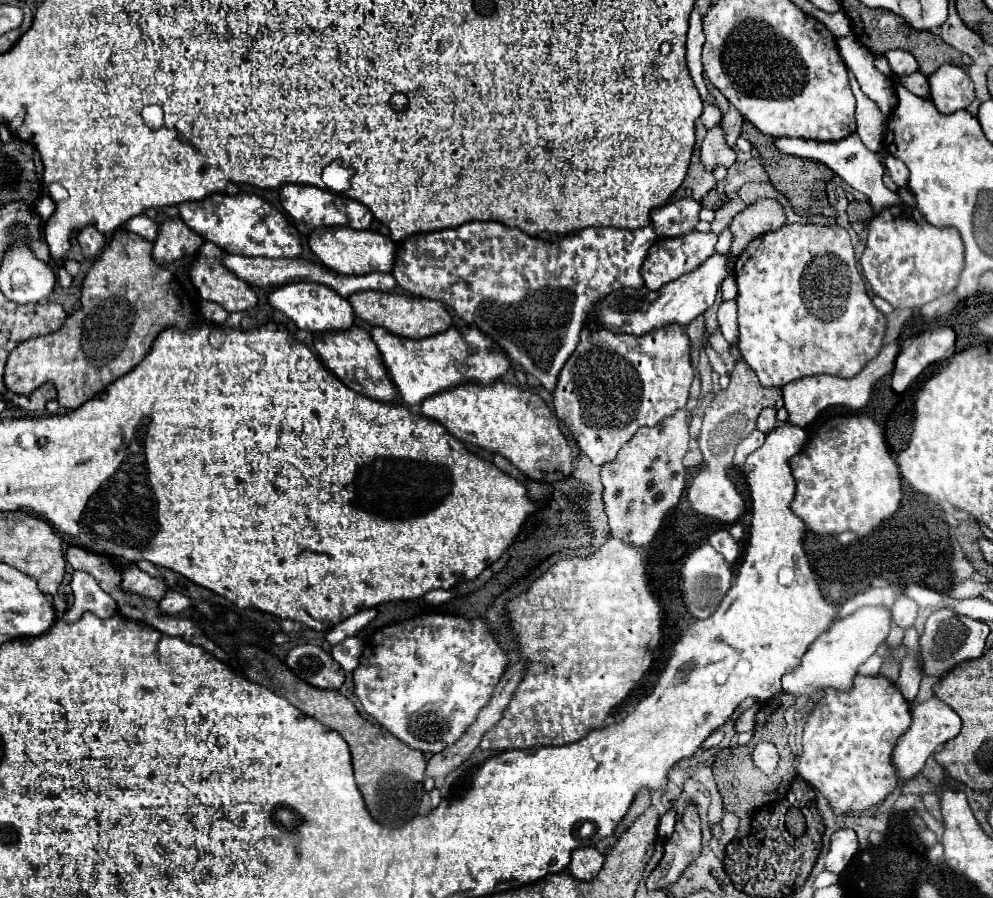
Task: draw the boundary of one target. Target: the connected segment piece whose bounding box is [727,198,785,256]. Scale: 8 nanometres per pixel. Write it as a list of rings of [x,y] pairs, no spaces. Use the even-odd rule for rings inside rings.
[[[763,198],[763,200],[749,204],[727,226],[729,232],[733,234],[731,254],[739,256],[753,238],[769,230],[777,230],[783,224],[785,224],[785,212],[777,200]]]

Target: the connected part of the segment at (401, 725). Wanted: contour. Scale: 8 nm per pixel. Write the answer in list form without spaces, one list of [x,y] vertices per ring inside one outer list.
[[[425,612],[381,626],[365,638],[353,686],[363,710],[383,728],[411,748],[437,754],[453,746],[477,720],[505,666],[507,654],[483,618]]]

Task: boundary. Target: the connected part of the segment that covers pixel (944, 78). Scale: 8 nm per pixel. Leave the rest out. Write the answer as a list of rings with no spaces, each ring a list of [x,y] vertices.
[[[945,64],[935,74],[929,76],[931,102],[943,114],[953,114],[965,110],[975,100],[973,82],[965,68]]]

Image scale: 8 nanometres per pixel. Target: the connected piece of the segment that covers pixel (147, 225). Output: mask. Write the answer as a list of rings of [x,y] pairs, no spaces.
[[[139,214],[139,216],[133,216],[127,220],[125,228],[131,232],[131,234],[137,234],[141,238],[145,238],[147,242],[153,242],[155,236],[157,236],[157,224],[151,222],[147,216]]]

